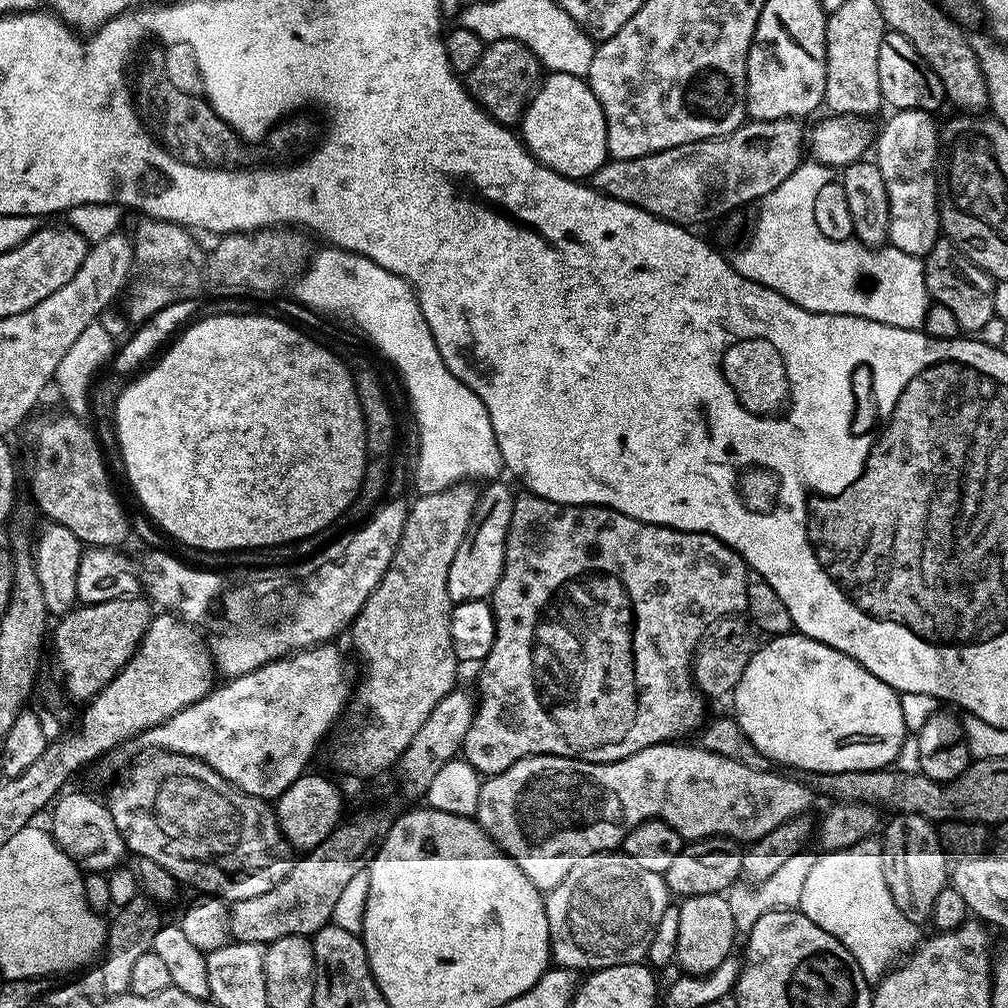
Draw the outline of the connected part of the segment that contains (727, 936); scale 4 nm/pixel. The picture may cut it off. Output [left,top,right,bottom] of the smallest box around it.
[675,894,738,976]

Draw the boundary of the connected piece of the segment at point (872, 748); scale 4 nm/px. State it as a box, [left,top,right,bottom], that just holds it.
[730,634,906,774]

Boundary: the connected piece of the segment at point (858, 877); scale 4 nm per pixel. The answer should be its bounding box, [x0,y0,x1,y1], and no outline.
[798,838,922,982]

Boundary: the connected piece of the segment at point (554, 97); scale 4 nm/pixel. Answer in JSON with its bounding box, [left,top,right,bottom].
[518,71,609,181]

